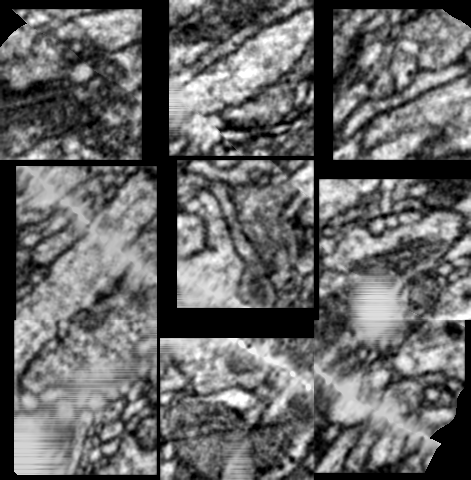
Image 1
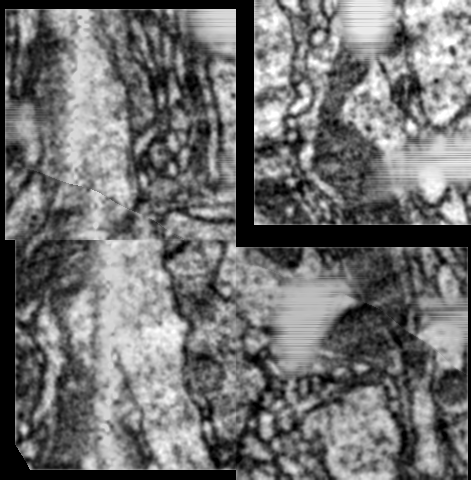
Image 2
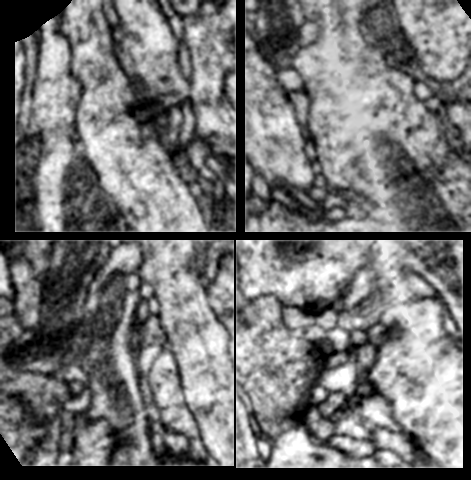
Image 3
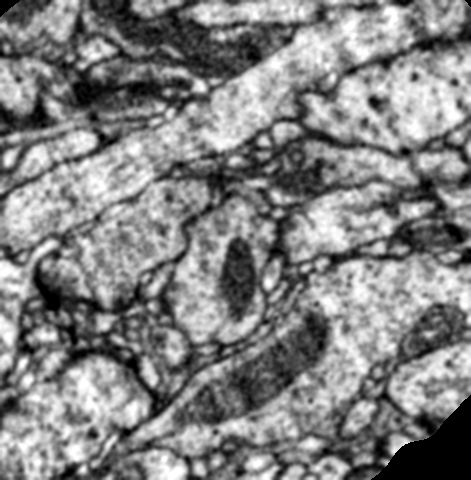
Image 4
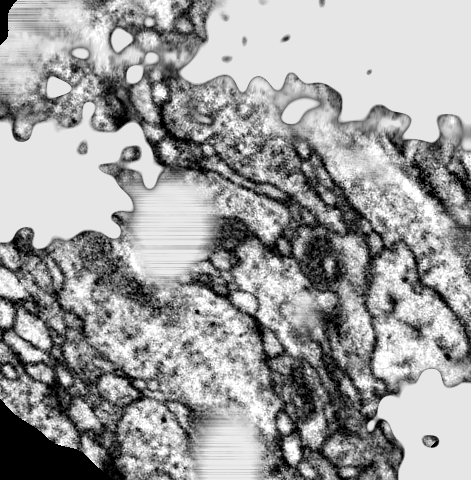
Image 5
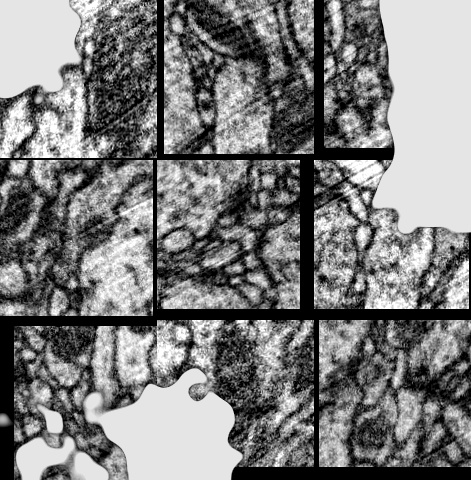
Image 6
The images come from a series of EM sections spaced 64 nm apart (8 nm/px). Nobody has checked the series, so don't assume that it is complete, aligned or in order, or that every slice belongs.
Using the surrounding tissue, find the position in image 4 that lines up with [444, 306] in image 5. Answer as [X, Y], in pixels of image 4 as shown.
[354, 69]

